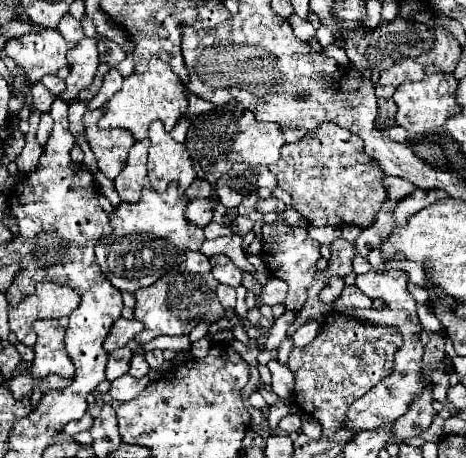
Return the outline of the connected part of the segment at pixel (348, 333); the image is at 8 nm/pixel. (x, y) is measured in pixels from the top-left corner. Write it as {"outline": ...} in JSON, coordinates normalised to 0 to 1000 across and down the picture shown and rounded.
{"outline":[[[730,681],[704,686],[700,707],[708,707],[708,721],[687,721],[661,755],[627,760],[618,803],[635,825],[635,852],[627,860],[631,882],[652,904],[678,913],[691,926],[691,948],[708,952],[734,930],[751,882],[807,843],[820,821],[837,817],[845,803],[845,773],[863,755],[863,729],[845,712],[781,707]]]}

